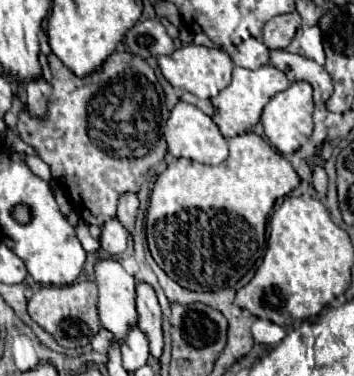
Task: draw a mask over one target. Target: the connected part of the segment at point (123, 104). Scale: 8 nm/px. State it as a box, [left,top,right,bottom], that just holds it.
[17,50,169,226]

